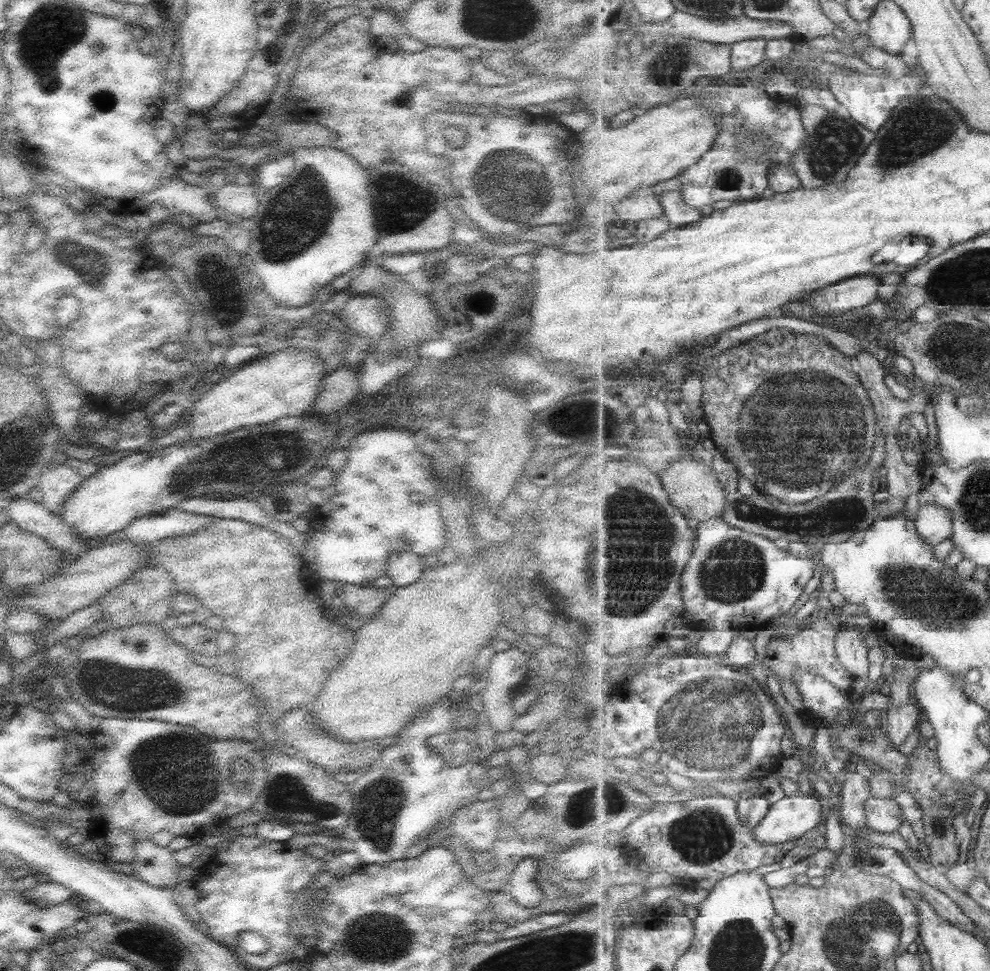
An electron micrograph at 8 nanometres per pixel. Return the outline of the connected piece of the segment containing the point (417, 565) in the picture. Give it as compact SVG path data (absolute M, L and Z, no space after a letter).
M404 552L391 554L387 574L392 580L392 587L402 587L413 584L425 570L420 556L415 553Z

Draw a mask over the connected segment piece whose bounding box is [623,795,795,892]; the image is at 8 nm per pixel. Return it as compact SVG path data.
M721 795L681 803L659 802L653 806L624 832L623 849L635 864L636 876L668 872L690 891L703 888L710 892L732 874L780 862L795 846L793 841L765 845L755 840L753 829L741 824L735 800Z

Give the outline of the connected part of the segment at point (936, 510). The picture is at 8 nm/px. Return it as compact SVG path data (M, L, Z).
M919 505L916 527L928 543L937 546L954 533L953 519L952 512L939 505Z

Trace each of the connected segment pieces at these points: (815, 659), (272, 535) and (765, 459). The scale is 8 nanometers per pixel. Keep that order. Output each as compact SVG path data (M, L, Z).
M809 618L807 622L809 622L809 627L793 633L790 639L777 633L777 639L770 641L769 648L766 649L769 654L763 659L764 666L769 667L769 672L772 674L792 682L794 682L794 674L797 671L807 671L823 677L844 693L851 694L851 684L853 684L855 676L845 670L844 665L835 654L835 634L838 633L838 630L835 630L833 624L827 622L827 619L812 622Z
M212 518L212 521L206 524L205 528L199 531L196 530L193 534L167 537L163 540L150 542L148 545L144 545L144 547L148 553L145 563L139 565L141 570L149 568L149 566L161 566L161 568L167 569L175 585L172 596L175 596L177 592L187 592L189 596L199 598L200 604L205 604L205 606L209 608L211 614L217 614L217 616L223 618L223 626L231 632L233 640L235 640L235 662L233 662L235 674L239 674L239 678L241 678L243 684L247 686L251 684L253 696L259 698L259 700L267 706L267 712L269 712L269 718L271 718L273 724L275 724L289 708L310 706L324 687L329 672L349 654L352 644L354 643L354 632L349 630L339 619L335 621L324 617L325 610L322 606L320 597L319 580L313 574L310 564L307 564L305 560L303 560L301 551L297 550L290 540L285 538L282 534L279 534L278 531L273 532L272 530L245 522L244 520Z
M774 328L739 347L725 350L712 359L706 360L706 367L699 375L703 386L701 409L704 412L703 420L710 428L710 438L714 444L717 444L717 450L721 450L729 458L725 462L735 462L733 466L737 466L738 469L741 468L739 472L757 488L759 493L769 494L781 503L790 505L805 504L810 500L819 498L831 491L833 487L841 484L849 476L853 476L860 468L867 466L872 459L873 451L876 450L878 419L868 390L864 384L861 384L858 370L859 367L853 356L843 355L837 348L833 348L826 339L821 339L815 335L795 333L788 328Z

